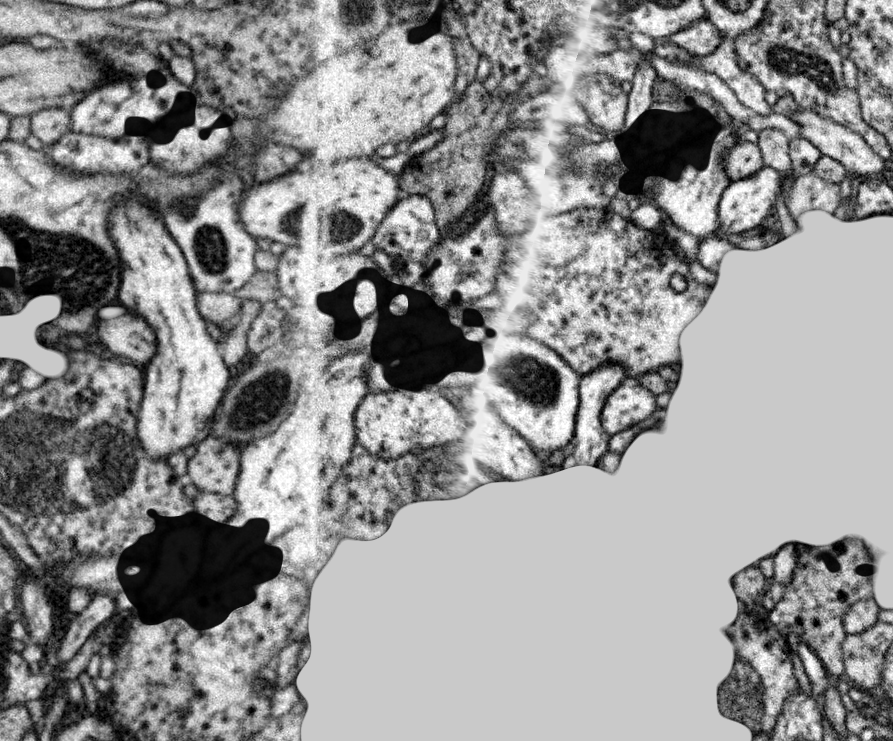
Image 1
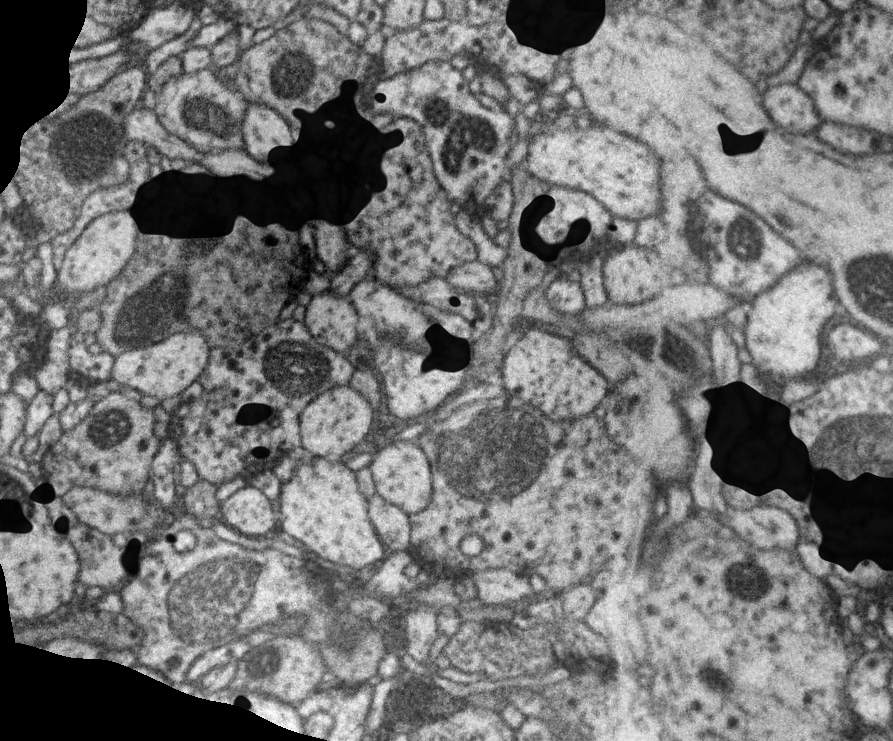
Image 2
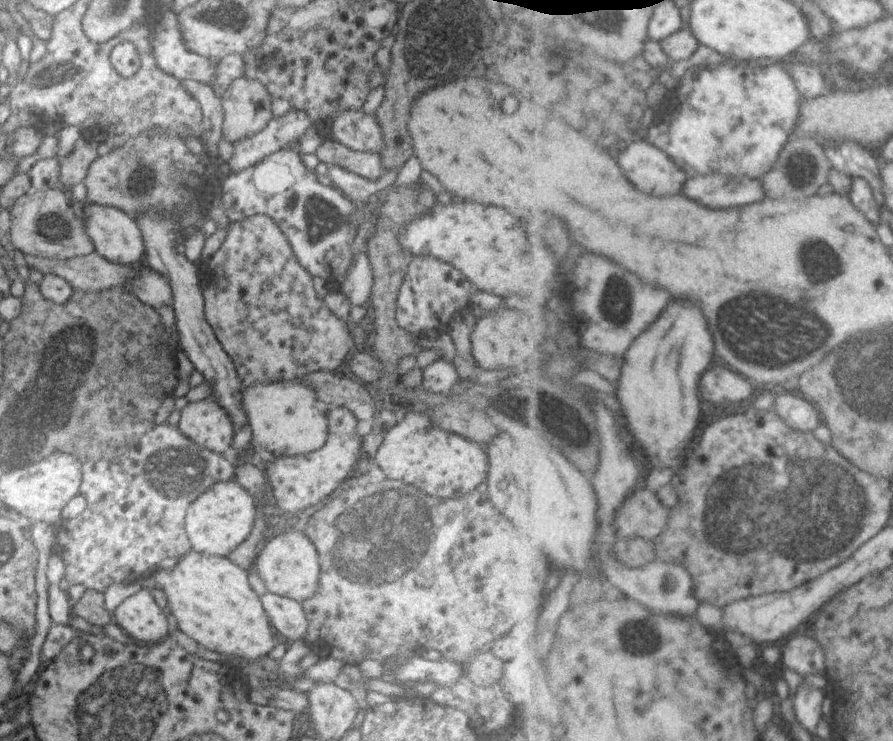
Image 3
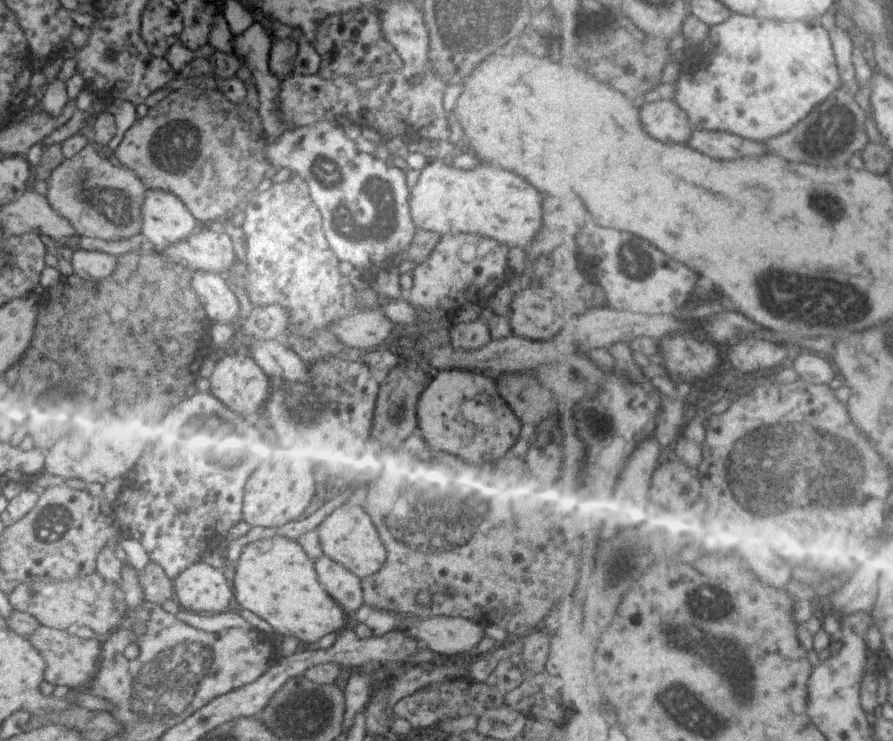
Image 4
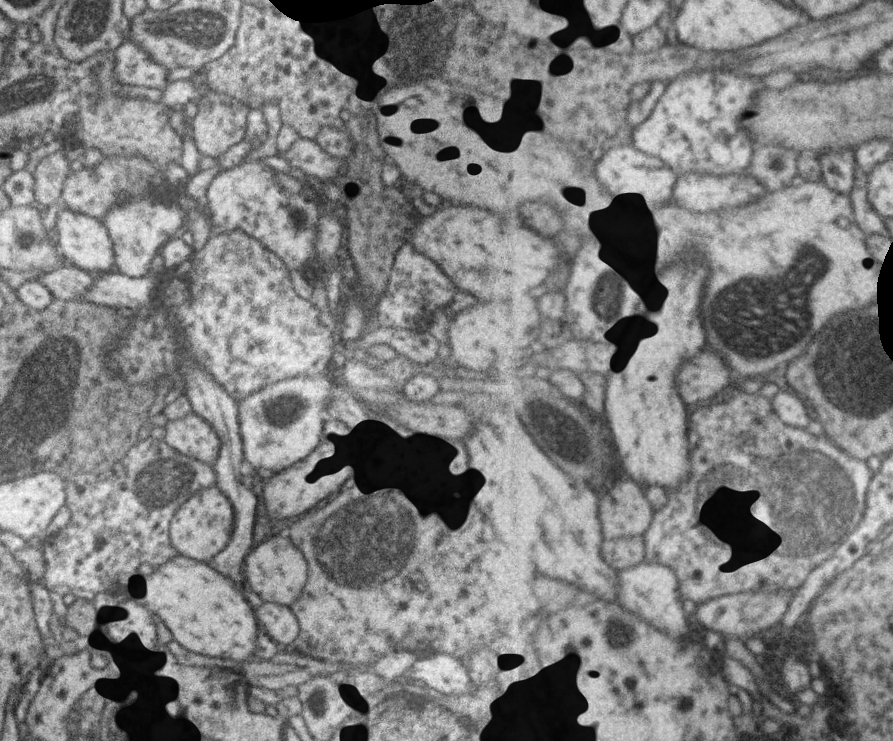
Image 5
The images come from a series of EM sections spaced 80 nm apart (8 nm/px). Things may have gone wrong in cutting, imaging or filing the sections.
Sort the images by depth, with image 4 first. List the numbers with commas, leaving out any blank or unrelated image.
4, 2, 3, 5, 1

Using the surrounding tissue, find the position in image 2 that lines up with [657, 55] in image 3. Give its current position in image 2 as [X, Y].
[818, 2]

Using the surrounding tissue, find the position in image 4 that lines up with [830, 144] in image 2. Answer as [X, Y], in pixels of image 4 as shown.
[717, 157]

